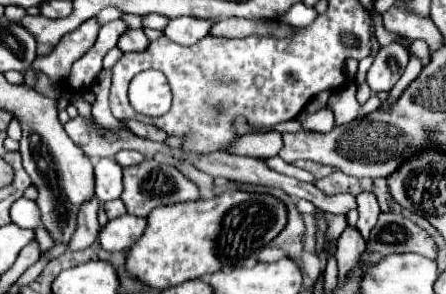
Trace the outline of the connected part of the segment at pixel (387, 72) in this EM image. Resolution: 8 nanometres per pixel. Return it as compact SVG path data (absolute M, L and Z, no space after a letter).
M400 44L384 46L378 50L378 54L366 74L366 84L374 92L390 90L400 80L406 64L408 64L408 52Z

